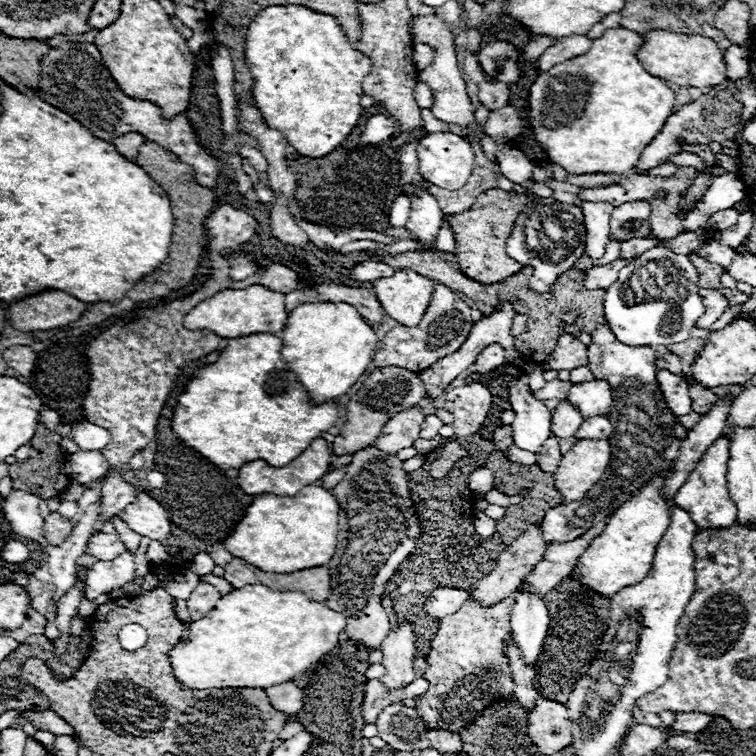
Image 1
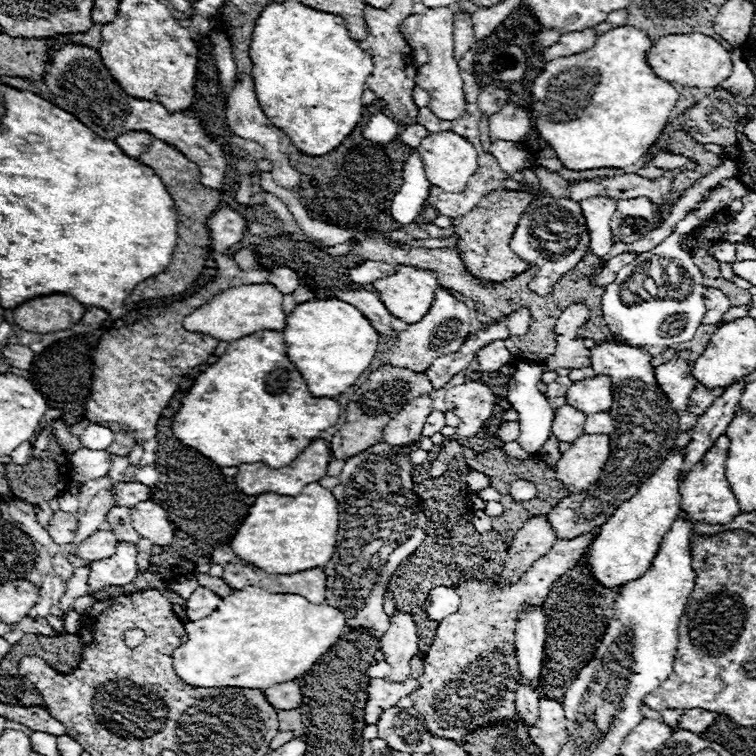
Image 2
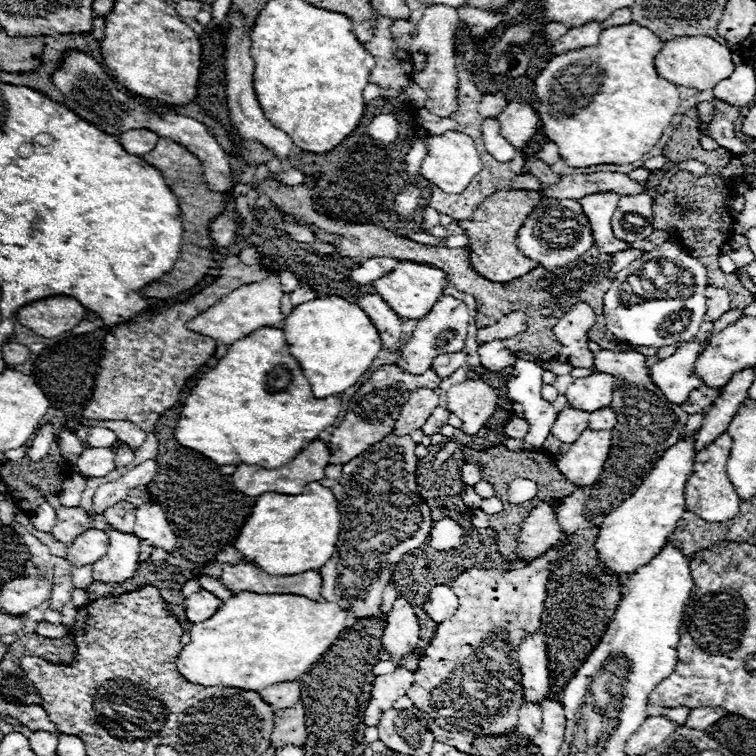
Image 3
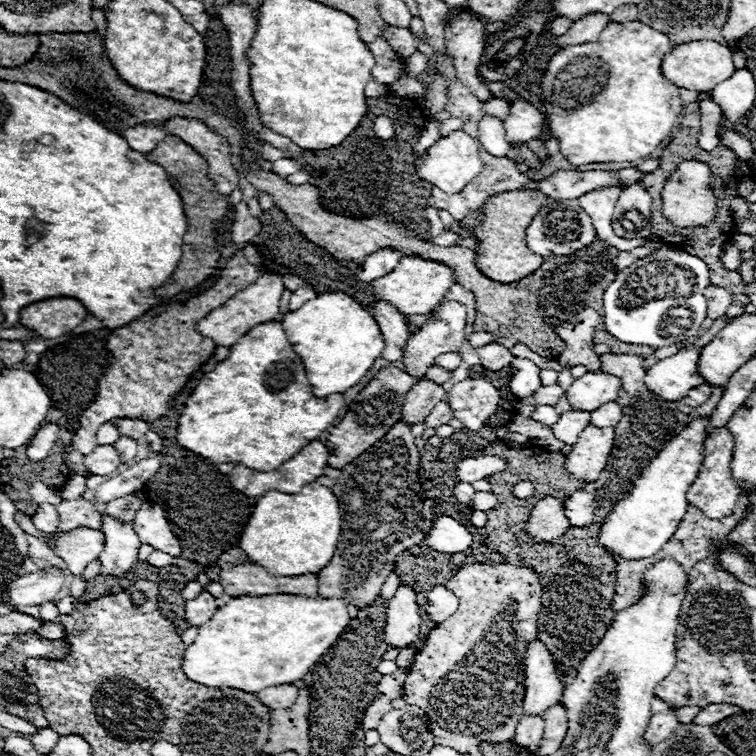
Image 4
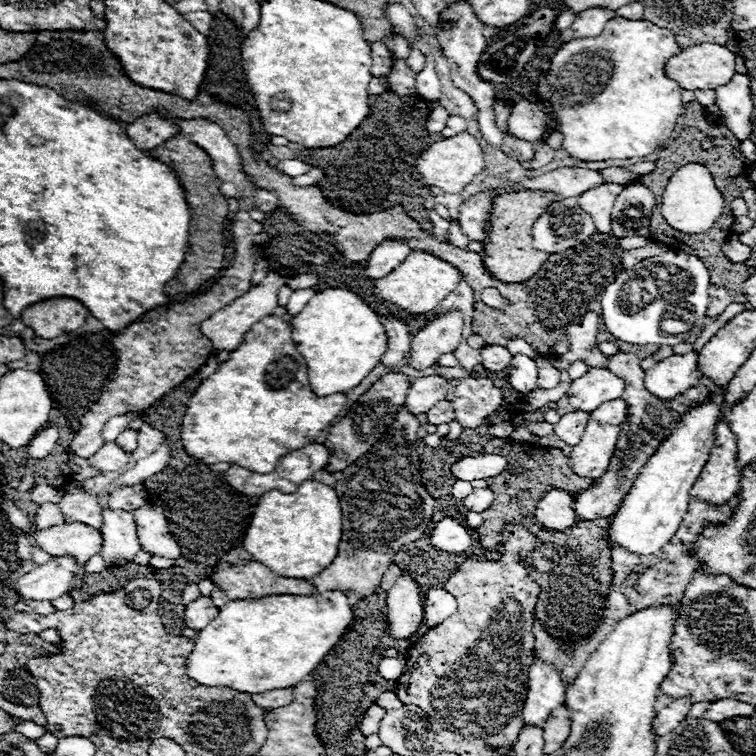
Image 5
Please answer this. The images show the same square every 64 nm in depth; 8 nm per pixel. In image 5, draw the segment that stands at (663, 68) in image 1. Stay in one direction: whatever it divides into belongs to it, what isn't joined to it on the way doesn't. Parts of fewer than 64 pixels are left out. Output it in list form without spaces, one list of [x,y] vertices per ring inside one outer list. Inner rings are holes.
[[[694,44],[682,48],[678,56],[666,62],[666,76],[678,80],[684,90],[714,90],[724,86],[736,74],[736,54],[718,44]]]

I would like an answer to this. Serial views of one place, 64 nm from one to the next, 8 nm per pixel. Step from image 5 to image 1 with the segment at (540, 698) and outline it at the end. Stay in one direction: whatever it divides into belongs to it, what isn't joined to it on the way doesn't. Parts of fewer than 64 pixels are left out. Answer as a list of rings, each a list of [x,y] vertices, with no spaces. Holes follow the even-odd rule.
[[[520,590],[514,596],[510,624],[526,662],[534,666],[534,662],[540,656],[544,638],[548,636],[548,624],[550,624],[544,598],[530,590]]]

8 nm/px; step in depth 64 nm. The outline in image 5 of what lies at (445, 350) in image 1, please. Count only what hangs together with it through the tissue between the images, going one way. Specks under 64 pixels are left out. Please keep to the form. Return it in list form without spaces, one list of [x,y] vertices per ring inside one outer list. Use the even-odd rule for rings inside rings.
[[[460,310],[438,314],[430,324],[412,336],[410,366],[416,370],[430,368],[446,352],[454,352],[462,342],[464,318]]]

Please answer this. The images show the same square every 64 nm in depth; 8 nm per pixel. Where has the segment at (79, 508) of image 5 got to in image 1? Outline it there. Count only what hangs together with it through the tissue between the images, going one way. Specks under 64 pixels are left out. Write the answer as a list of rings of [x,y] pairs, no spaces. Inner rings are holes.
[[[52,512],[50,516],[44,518],[44,538],[52,546],[60,546],[70,534],[72,534],[74,524],[66,518],[62,518],[58,512]]]

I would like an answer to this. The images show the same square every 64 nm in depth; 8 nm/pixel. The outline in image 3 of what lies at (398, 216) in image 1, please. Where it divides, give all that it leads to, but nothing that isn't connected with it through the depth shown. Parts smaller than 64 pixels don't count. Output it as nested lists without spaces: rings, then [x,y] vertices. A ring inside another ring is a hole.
[[[422,138],[420,142],[412,144],[412,148],[410,148],[408,156],[406,156],[406,172],[408,172],[408,176],[414,176],[414,178],[420,176],[420,164],[422,164],[424,156],[426,156],[426,144],[424,144],[424,138]],[[418,184],[406,186],[406,188],[396,196],[396,200],[394,200],[394,210],[396,210],[396,214],[398,214],[402,220],[412,222],[420,198],[422,198],[422,192],[420,192]]]

